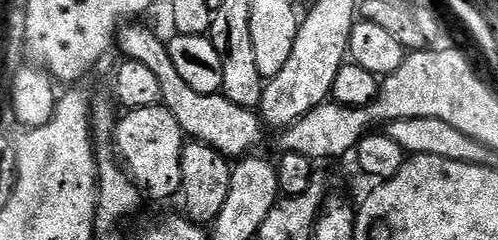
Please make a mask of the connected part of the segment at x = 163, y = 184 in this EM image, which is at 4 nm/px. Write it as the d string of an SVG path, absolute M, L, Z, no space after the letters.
M161 103L126 110L115 123L113 149L118 160L140 190L155 201L167 201L182 190L181 155L184 144L185 134L181 131L181 123L177 123L177 119L173 119L173 111Z

